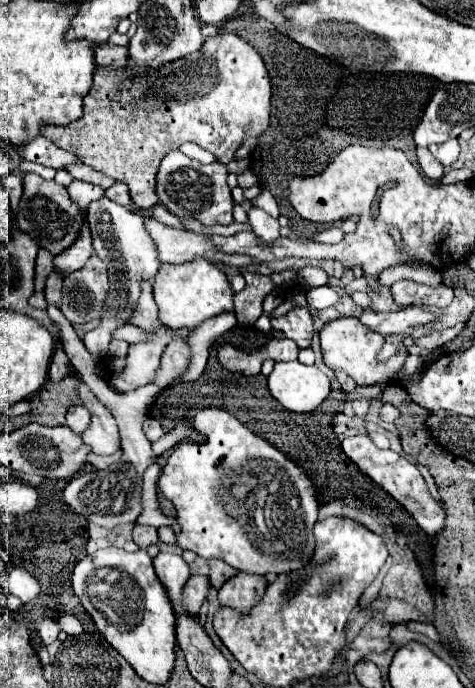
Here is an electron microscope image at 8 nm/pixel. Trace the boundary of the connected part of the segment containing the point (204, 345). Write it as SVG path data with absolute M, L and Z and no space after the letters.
M227 312L227 314L221 314L221 316L217 316L217 318L211 318L211 320L203 322L199 328L195 328L195 330L189 334L189 346L191 346L191 352L193 352L191 366L189 366L189 370L187 370L177 382L197 380L197 378L203 374L203 370L205 370L205 364L207 364L211 346L213 346L225 332L229 332L235 324L237 324L237 318Z

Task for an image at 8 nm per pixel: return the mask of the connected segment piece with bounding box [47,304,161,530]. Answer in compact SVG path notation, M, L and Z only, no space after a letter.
M47 304L47 312L51 316L51 320L59 326L59 334L61 334L61 348L65 350L65 354L71 360L71 366L79 372L81 380L91 388L91 392L111 410L113 418L119 424L121 430L121 444L123 444L123 456L117 464L109 466L107 470L95 470L95 472L87 472L81 474L77 478L73 478L69 482L69 486L63 492L63 500L81 516L85 516L89 522L103 526L103 528L115 528L115 526L123 526L123 524L135 524L137 518L141 516L141 486L143 486L143 472L147 470L147 466L151 466L155 462L155 454L151 450L151 442L145 438L141 424L151 408L151 404L155 402L157 394L161 392L161 388L157 388L155 384L147 384L143 388L137 388L133 392L127 394L117 394L115 390L109 388L109 384L103 380L101 376L101 358L93 356L87 352L87 348L83 346L83 342L79 340L79 336L75 334L73 326L65 320L63 312L55 306L55 304Z

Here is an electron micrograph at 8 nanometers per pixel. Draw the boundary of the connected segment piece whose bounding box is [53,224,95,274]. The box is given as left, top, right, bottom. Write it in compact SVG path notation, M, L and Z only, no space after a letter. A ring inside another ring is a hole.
M85 224L81 234L79 234L79 238L77 238L77 242L73 246L69 246L65 252L55 256L55 260L53 260L55 262L55 270L59 270L63 274L79 270L87 262L87 258L91 254L95 254L95 250L91 246L91 232L89 232L89 228Z

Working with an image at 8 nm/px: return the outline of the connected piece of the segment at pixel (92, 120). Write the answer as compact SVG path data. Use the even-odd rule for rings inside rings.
M221 32L207 38L203 48L191 56L163 64L157 70L133 74L127 68L97 68L93 86L83 98L83 116L67 126L47 124L41 134L61 150L81 158L83 164L121 180L129 186L135 206L147 210L157 204L155 176L161 158L177 150L183 142L195 142L207 152L215 154L219 162L227 164L235 158L237 148L247 136L259 136L269 126L271 116L271 80L259 52L231 32Z

